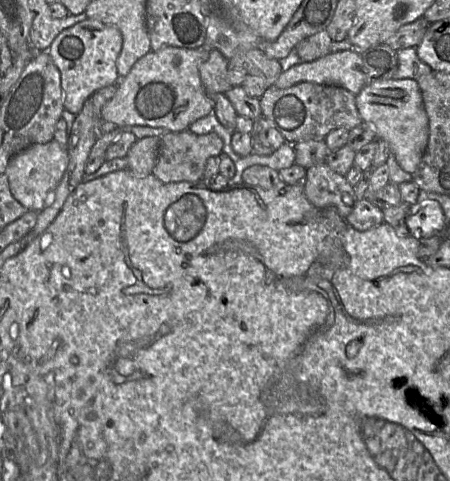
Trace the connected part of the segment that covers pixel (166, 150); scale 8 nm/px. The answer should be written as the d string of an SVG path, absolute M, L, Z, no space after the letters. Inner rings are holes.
M188 129L179 133L166 132L160 137L158 159L152 174L164 183L201 181L207 160L220 156L223 145L216 133L197 135Z

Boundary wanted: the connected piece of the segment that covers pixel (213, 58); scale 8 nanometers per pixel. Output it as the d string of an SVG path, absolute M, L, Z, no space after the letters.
M210 49L208 59L199 68L200 78L208 95L226 93L232 86L227 80L228 60L216 49Z

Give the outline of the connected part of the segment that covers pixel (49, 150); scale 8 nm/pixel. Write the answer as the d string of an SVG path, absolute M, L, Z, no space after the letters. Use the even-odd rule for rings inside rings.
M56 141L34 144L11 158L5 174L13 197L27 210L40 212L50 205L50 198L56 192L69 164L67 147Z

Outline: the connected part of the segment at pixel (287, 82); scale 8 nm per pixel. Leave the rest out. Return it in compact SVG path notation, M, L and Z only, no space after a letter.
M350 49L302 62L283 71L274 86L286 89L301 82L338 86L358 95L367 84L361 54Z

